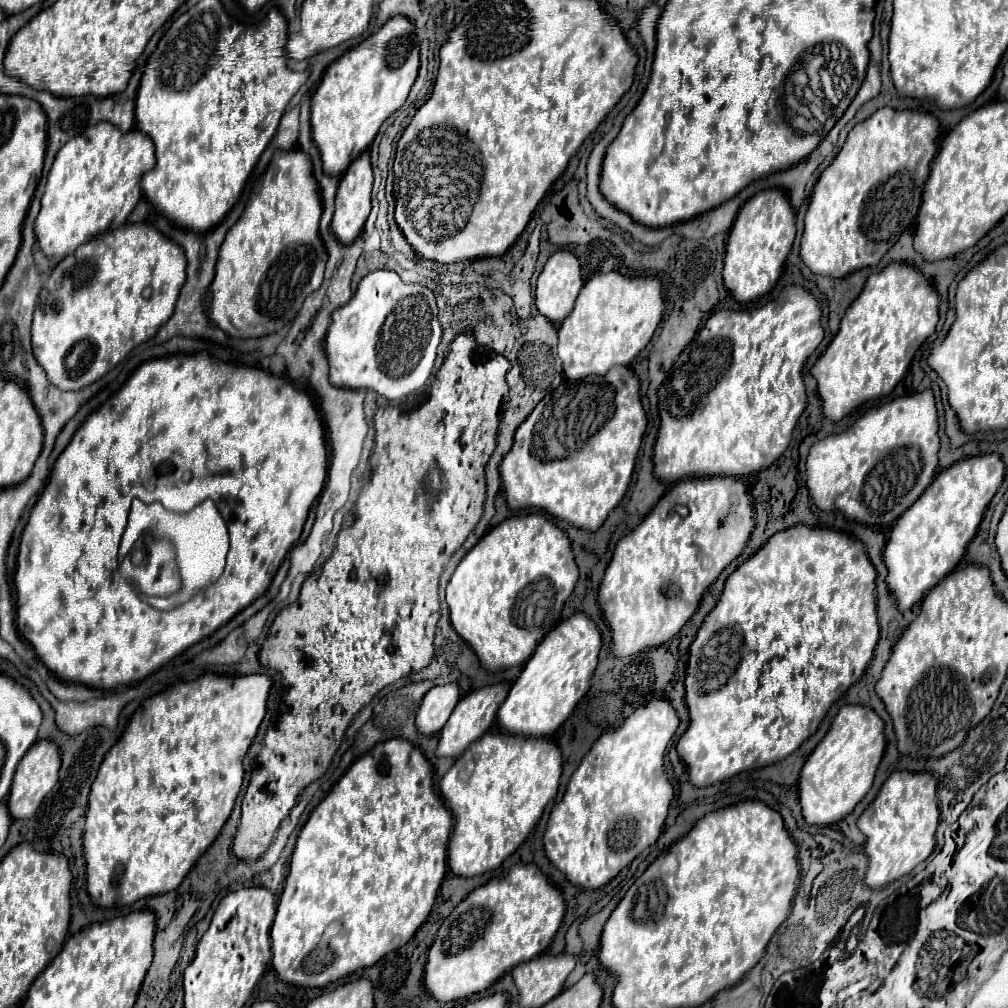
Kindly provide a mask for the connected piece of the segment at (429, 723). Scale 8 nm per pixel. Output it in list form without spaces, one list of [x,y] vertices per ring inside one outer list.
[[[456,683],[432,687],[422,697],[422,705],[416,713],[416,729],[424,735],[440,733],[440,729],[448,721],[452,709],[456,707],[458,699],[460,699],[460,693],[458,693]]]

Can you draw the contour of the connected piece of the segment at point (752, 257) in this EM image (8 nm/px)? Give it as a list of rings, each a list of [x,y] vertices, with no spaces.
[[[766,189],[748,199],[730,229],[724,257],[724,285],[738,301],[752,301],[766,295],[778,281],[782,265],[796,237],[794,211],[786,195],[778,189]]]

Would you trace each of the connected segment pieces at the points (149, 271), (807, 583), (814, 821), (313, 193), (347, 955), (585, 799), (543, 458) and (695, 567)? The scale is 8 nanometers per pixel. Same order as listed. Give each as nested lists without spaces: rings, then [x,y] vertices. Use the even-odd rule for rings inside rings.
[[[126,223],[90,239],[86,245],[80,245],[76,253],[64,257],[54,267],[40,291],[34,311],[32,351],[36,361],[46,371],[48,381],[60,389],[78,391],[104,377],[136,345],[156,335],[170,319],[184,279],[186,257],[182,249],[148,223]]]
[[[794,525],[790,529],[774,533],[764,547],[760,547],[750,559],[746,559],[736,571],[726,579],[724,591],[718,599],[718,605],[714,611],[708,613],[704,619],[702,627],[696,633],[696,639],[690,645],[690,659],[688,659],[688,669],[686,669],[686,705],[690,713],[690,725],[682,739],[678,741],[676,749],[678,755],[684,759],[690,775],[690,783],[696,787],[706,787],[720,783],[724,779],[730,779],[742,771],[748,769],[760,769],[766,765],[772,765],[784,757],[788,757],[792,751],[796,751],[814,731],[818,729],[820,721],[832,707],[832,703],[846,693],[866,671],[874,647],[878,643],[878,619],[876,619],[876,595],[874,595],[874,585],[876,585],[876,569],[872,567],[868,553],[864,545],[840,531],[834,529],[820,529],[820,527],[808,527],[808,525]]]
[[[844,705],[826,737],[808,755],[800,771],[800,805],[808,825],[834,825],[844,819],[872,787],[874,773],[884,753],[884,723],[864,705]]]
[[[300,149],[276,151],[262,177],[260,191],[250,199],[244,215],[234,227],[230,227],[220,247],[216,277],[210,285],[212,303],[208,305],[206,313],[226,335],[236,339],[258,339],[278,333],[296,317],[304,299],[322,285],[326,249],[318,235],[320,215],[322,201],[312,177],[310,157],[306,157],[306,153]]]
[[[390,739],[390,741],[378,743],[370,755],[356,761],[352,765],[352,769],[342,777],[342,781],[328,793],[328,797],[312,811],[310,819],[306,821],[306,825],[302,827],[302,831],[298,835],[298,841],[296,841],[296,847],[292,853],[292,861],[290,861],[290,871],[284,881],[284,891],[280,895],[276,917],[274,917],[272,931],[270,931],[272,953],[274,953],[272,965],[278,973],[278,977],[284,983],[292,983],[298,987],[326,987],[328,983],[332,983],[338,977],[344,977],[348,973],[354,973],[356,969],[372,967],[386,953],[392,953],[394,949],[406,945],[412,939],[412,935],[416,933],[416,929],[426,921],[426,917],[436,901],[436,893],[438,893],[440,883],[446,873],[446,847],[448,847],[450,831],[452,831],[452,813],[446,809],[444,801],[434,793],[432,767],[426,761],[424,753],[418,747],[414,747],[410,741]],[[332,923],[338,923],[340,931],[326,941],[324,931]]]
[[[650,701],[638,707],[620,729],[600,735],[574,771],[568,789],[550,813],[544,833],[544,849],[550,863],[560,869],[570,883],[584,889],[598,889],[616,877],[648,845],[656,843],[664,829],[674,789],[664,771],[664,751],[678,729],[678,715],[668,701]]]
[[[614,367],[604,377],[562,381],[516,429],[514,445],[502,459],[506,503],[510,509],[546,509],[578,529],[598,531],[628,491],[646,423],[640,383],[628,367]]]
[[[696,477],[672,485],[646,519],[618,541],[612,561],[600,581],[596,599],[612,631],[612,653],[616,657],[628,657],[670,641],[696,613],[704,591],[716,581],[720,571],[744,551],[752,529],[752,495],[740,479]]]

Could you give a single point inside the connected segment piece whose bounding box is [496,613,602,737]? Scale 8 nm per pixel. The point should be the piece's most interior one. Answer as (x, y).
(558, 674)

